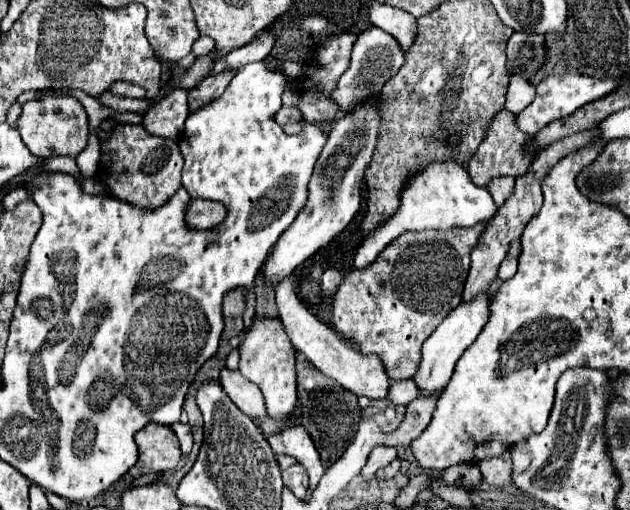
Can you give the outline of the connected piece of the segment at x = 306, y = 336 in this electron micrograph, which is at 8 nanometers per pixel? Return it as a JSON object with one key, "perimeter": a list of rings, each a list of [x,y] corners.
{"perimeter":[[[288,277],[286,281],[282,281],[276,287],[276,305],[280,311],[280,321],[286,327],[286,333],[290,337],[292,345],[298,347],[310,359],[310,363],[316,369],[320,369],[324,375],[338,381],[340,387],[352,391],[358,397],[364,395],[372,401],[374,399],[386,399],[390,379],[384,371],[382,361],[376,355],[364,355],[364,353],[348,347],[332,329],[328,329],[324,323],[320,323],[298,299],[298,295],[294,291],[294,277]]]}

